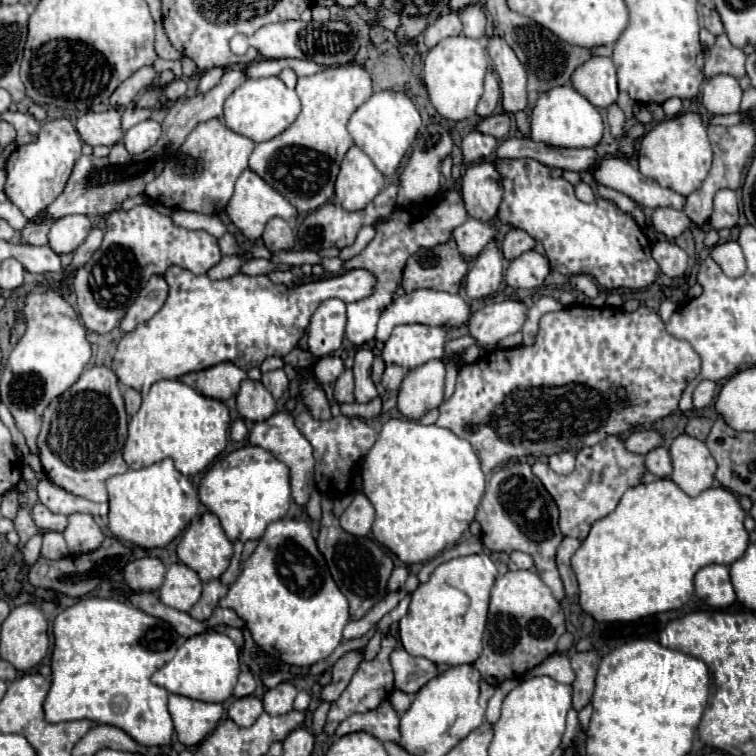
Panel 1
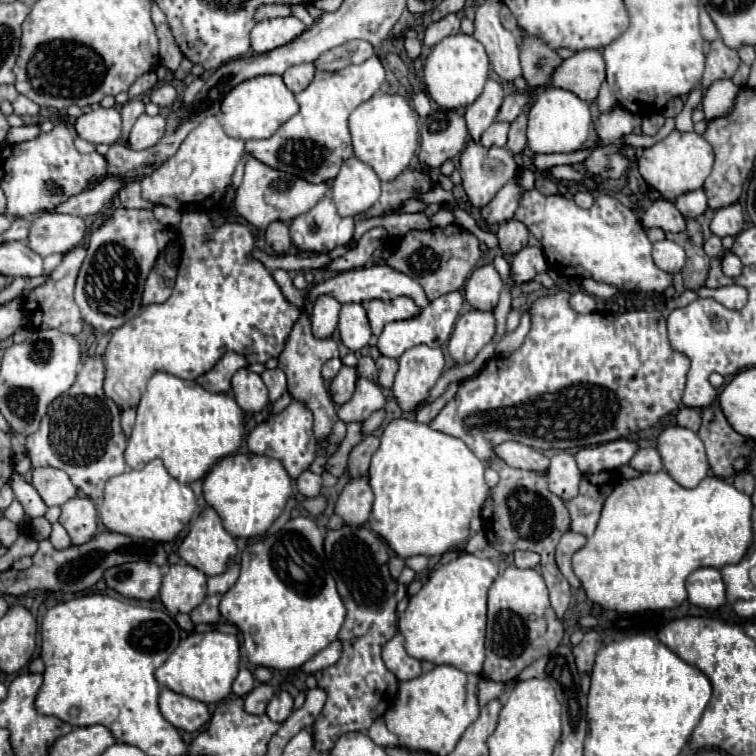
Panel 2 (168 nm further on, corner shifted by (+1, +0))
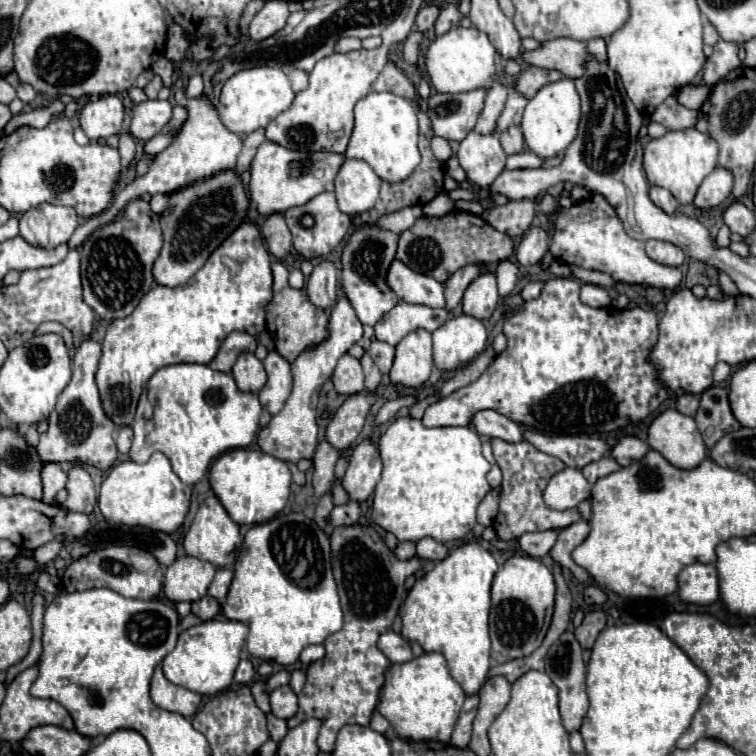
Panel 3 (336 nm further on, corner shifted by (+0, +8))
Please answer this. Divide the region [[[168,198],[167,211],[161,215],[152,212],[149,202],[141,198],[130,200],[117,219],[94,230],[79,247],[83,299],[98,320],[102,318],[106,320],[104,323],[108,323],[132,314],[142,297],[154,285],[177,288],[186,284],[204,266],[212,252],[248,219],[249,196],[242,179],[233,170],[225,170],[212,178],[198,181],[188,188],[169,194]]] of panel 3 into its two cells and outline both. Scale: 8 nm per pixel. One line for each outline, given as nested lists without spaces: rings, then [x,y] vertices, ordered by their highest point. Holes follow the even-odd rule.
[[[233,170],[198,181],[169,194],[168,198],[167,211],[160,215],[163,246],[153,264],[152,275],[155,285],[177,288],[186,284],[204,266],[212,252],[247,221],[250,201],[242,179]]]
[[[138,198],[130,200],[121,210],[117,219],[94,230],[79,247],[81,256],[81,283],[83,299],[92,308],[96,318],[106,320],[104,323],[124,318],[136,309],[142,297],[155,285],[152,275],[153,264],[160,255],[163,246],[163,232],[161,230],[160,215],[152,212],[149,202]]]

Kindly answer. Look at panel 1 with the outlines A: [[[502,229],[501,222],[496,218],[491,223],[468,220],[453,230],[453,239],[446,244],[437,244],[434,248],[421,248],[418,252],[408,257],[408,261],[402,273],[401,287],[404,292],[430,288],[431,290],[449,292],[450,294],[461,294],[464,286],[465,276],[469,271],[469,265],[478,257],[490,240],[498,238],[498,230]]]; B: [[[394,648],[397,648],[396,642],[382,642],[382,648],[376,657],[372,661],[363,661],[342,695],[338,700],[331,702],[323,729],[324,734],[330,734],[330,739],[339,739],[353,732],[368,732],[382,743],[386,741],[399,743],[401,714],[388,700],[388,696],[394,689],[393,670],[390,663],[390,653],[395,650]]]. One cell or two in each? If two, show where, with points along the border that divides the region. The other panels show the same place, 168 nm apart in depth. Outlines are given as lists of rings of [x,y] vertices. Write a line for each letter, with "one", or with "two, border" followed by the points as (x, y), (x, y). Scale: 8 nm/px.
A: two, border (453, 239), (458, 253), (469, 264)
B: two, border (387, 699), (384, 699), (376, 707), (367, 711), (352, 713), (334, 730), (334, 737)

